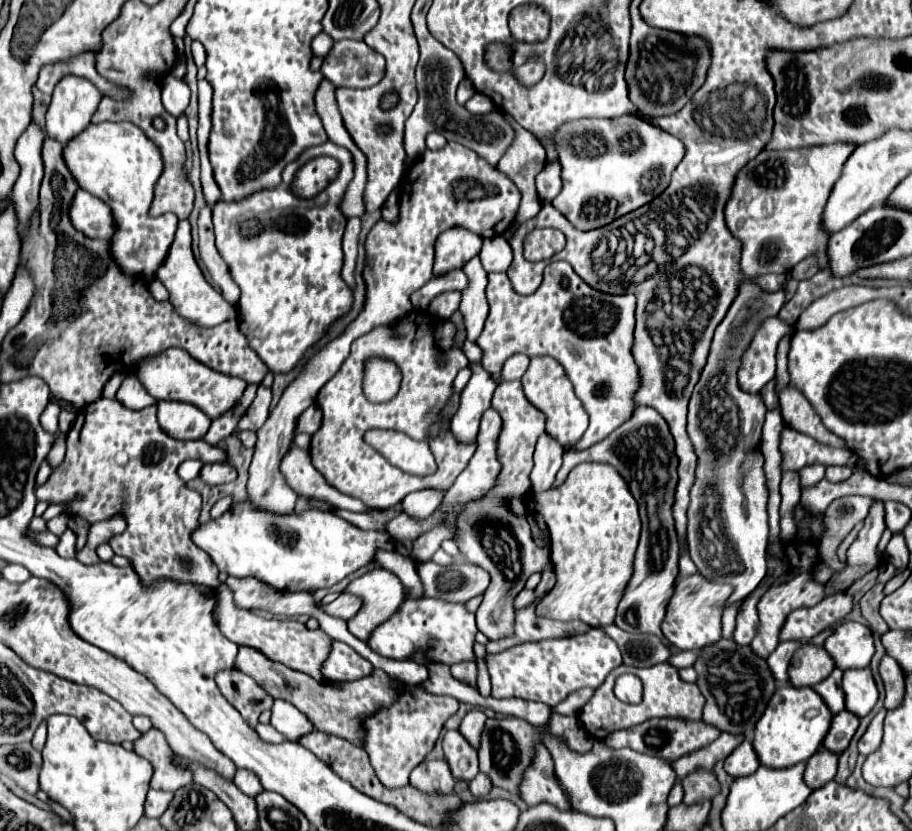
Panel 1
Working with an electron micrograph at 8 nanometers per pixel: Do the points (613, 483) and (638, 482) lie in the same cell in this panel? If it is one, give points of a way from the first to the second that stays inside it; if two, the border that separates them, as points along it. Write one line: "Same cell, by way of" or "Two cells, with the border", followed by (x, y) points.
Two cells, with the border (559, 487), (566, 481), (569, 473), (581, 463), (604, 463), (615, 467), (619, 475), (627, 482), (635, 501), (637, 501), (642, 523), (640, 537)

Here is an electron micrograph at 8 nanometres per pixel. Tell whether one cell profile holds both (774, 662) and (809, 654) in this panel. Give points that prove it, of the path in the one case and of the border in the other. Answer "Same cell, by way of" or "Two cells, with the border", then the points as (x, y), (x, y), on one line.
Two cells, with the border (789, 683), (788, 670), (790, 669), (791, 659), (794, 657), (795, 651), (802, 644)

